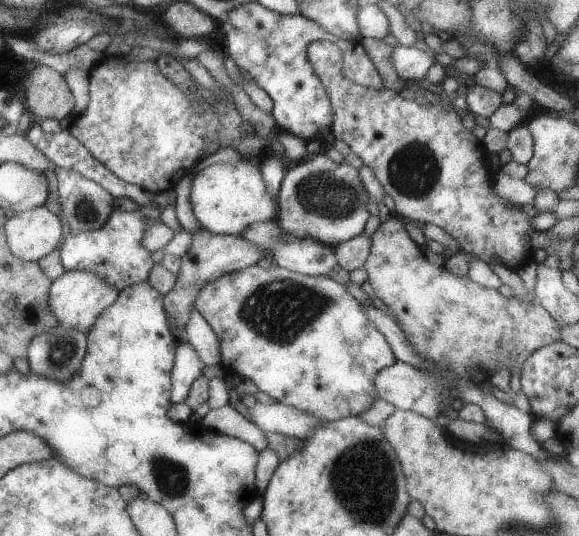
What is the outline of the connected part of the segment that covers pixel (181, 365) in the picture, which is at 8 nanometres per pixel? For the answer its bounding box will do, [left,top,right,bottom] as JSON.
[171,341,204,403]

